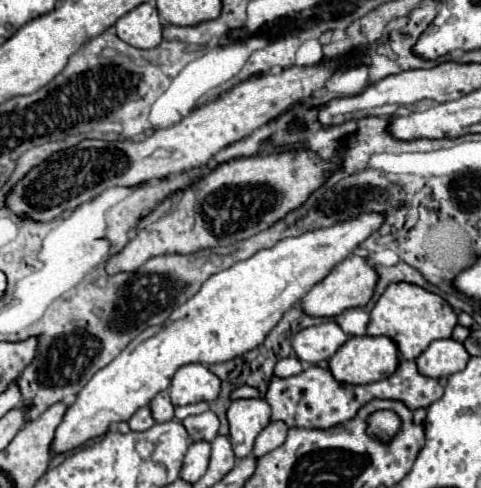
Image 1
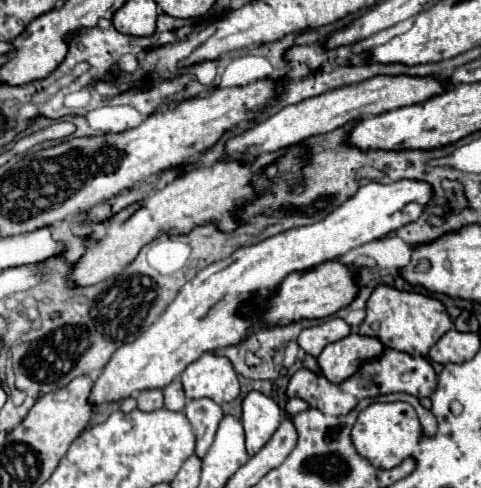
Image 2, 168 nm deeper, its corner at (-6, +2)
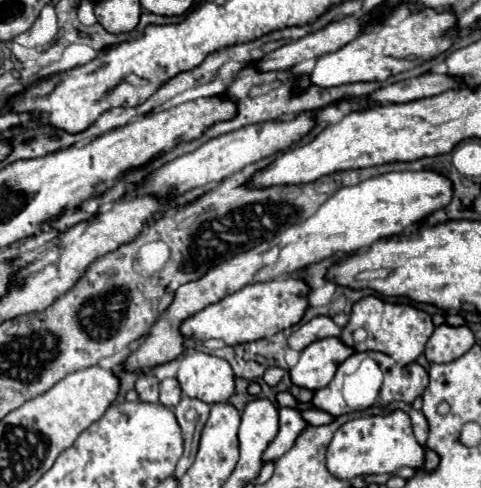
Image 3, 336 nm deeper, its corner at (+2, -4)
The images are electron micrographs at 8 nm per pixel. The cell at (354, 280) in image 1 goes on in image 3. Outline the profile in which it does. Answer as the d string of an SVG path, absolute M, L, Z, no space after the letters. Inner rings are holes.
M286 277L286 279L268 281L268 283L248 285L238 293L232 293L222 301L208 305L204 311L184 321L180 331L190 339L214 337L214 339L224 339L228 345L258 341L300 323L308 309L308 295L310 295L310 285L300 277Z

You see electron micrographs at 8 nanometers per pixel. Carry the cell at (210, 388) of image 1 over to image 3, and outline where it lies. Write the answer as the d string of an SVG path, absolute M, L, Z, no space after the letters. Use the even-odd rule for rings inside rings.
M196 349L182 355L176 379L184 395L208 405L224 403L234 393L234 373L230 363Z

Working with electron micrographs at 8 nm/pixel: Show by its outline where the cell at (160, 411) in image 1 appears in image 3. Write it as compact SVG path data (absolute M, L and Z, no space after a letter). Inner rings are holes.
M164 379L160 381L160 403L164 407L176 407L176 403L180 403L182 399L182 391L176 379Z

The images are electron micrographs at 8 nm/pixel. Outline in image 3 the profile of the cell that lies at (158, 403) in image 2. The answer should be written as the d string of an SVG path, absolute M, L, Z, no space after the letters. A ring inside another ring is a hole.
M140 375L134 385L140 401L158 403L158 379L156 375Z

